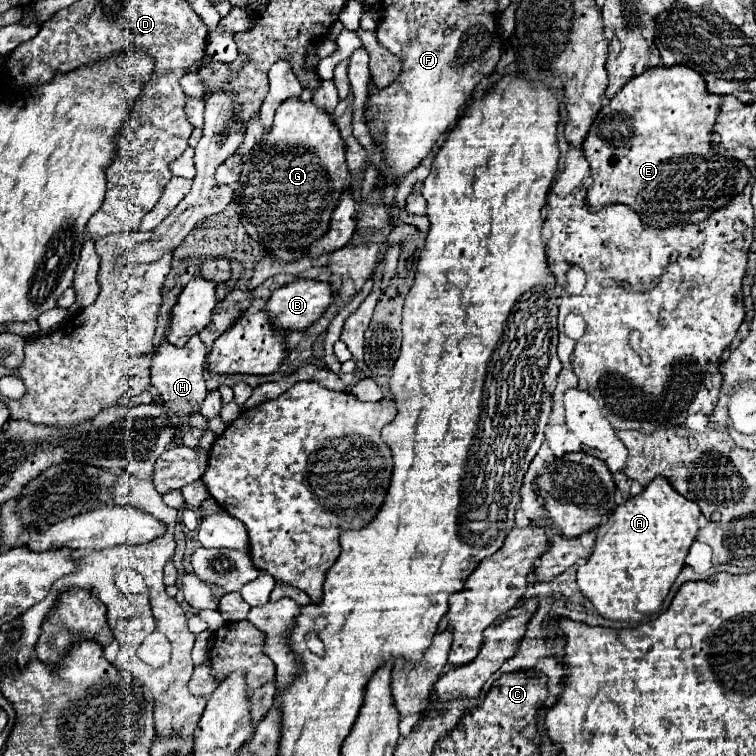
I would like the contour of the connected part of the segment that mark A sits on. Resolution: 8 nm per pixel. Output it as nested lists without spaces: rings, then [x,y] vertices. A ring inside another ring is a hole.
[[[654,478],[640,496],[634,496],[620,504],[606,524],[598,526],[596,546],[584,566],[578,568],[580,592],[596,606],[600,616],[608,620],[632,620],[640,622],[652,614],[658,614],[664,598],[668,596],[678,572],[684,568],[684,558],[696,540],[700,508],[696,502],[680,496],[666,478]]]

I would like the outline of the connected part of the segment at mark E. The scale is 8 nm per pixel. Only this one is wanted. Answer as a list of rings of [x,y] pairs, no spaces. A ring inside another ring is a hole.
[[[656,66],[656,68],[648,68],[646,72],[642,72],[640,76],[634,76],[602,110],[600,114],[596,116],[586,140],[582,142],[582,150],[584,150],[584,156],[590,164],[590,178],[592,178],[592,184],[588,186],[588,194],[586,194],[586,204],[592,212],[598,212],[600,208],[608,206],[608,204],[628,204],[632,206],[640,218],[644,222],[650,222],[648,228],[672,228],[672,224],[704,224],[704,220],[708,220],[708,216],[712,216],[712,212],[720,212],[720,206],[726,204],[726,200],[730,200],[732,196],[740,194],[746,184],[750,182],[750,170],[742,164],[742,160],[730,160],[730,158],[720,158],[718,154],[714,154],[714,148],[710,144],[710,134],[712,134],[712,120],[716,120],[718,112],[720,112],[720,102],[722,102],[722,96],[716,96],[716,94],[710,94],[706,90],[706,82],[704,78],[694,72],[692,68],[688,66]]]

